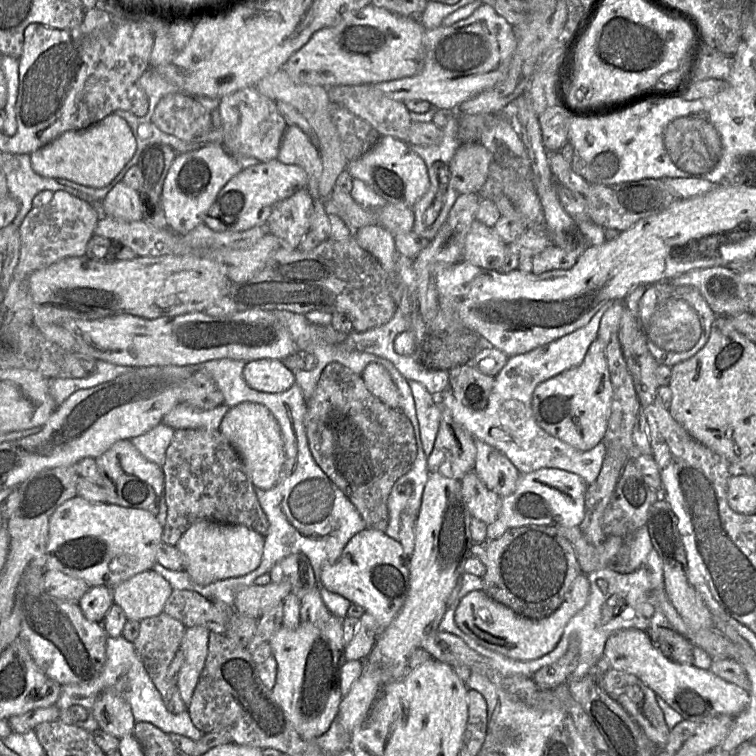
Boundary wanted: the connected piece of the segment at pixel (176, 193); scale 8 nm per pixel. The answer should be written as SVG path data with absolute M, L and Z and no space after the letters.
M206 144L177 154L166 175L162 191L168 228L184 235L203 224L204 217L220 190L241 170L237 157L221 144Z

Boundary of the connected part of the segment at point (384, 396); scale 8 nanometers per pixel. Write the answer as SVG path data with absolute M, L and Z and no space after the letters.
M379 364L366 366L361 375L369 391L382 403L400 409L400 394L388 371Z

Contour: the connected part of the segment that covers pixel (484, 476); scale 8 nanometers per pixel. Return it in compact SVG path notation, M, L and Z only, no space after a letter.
M475 440L476 464L474 472L486 487L501 498L512 494L520 472L514 464L494 447Z

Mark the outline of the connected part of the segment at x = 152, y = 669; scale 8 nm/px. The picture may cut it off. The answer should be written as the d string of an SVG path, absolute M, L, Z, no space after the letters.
M162 613L139 622L138 637L133 641L136 654L143 663L150 679L162 695L167 709L172 713L187 711L188 707L182 701L177 685L168 685L166 675L175 653L180 648L186 627L177 619Z

